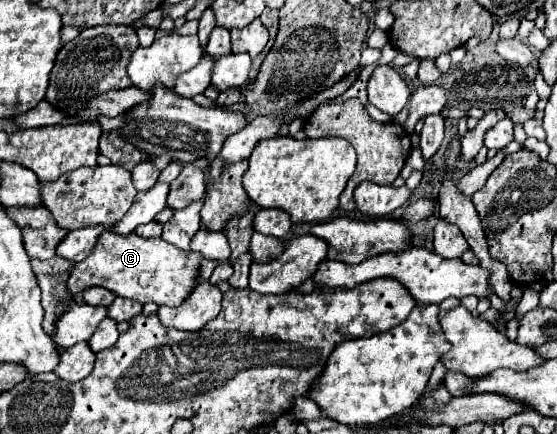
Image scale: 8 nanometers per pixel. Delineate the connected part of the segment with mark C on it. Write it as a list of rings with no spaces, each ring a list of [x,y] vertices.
[[[103,231],[93,253],[75,265],[69,277],[69,291],[73,295],[87,287],[99,285],[113,291],[119,297],[139,303],[157,303],[167,307],[181,305],[197,285],[201,255],[193,259],[181,249],[165,243],[161,237],[139,237],[135,233],[123,237],[111,231]]]

